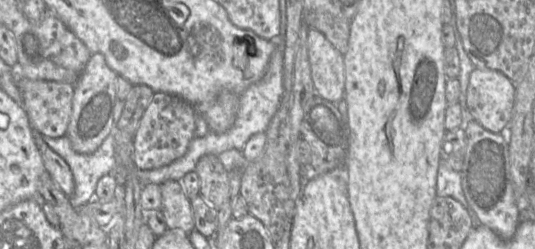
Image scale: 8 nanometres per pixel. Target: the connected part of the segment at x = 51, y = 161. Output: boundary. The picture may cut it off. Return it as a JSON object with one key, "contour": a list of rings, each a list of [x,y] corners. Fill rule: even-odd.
{"contour":[[[34,130],[34,139],[46,171],[51,175],[62,192],[67,197],[71,197],[75,190],[71,168],[59,154],[47,145],[44,136],[40,132]]]}

